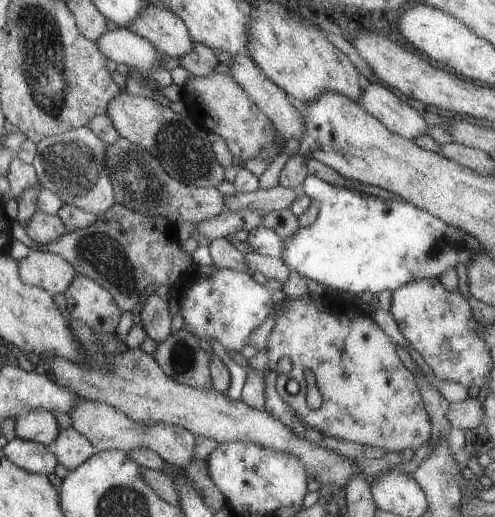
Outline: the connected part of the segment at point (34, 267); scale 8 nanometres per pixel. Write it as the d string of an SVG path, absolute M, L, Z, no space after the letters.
M29 249L17 262L18 276L27 285L41 288L50 294L63 293L75 274L72 265L43 250Z

